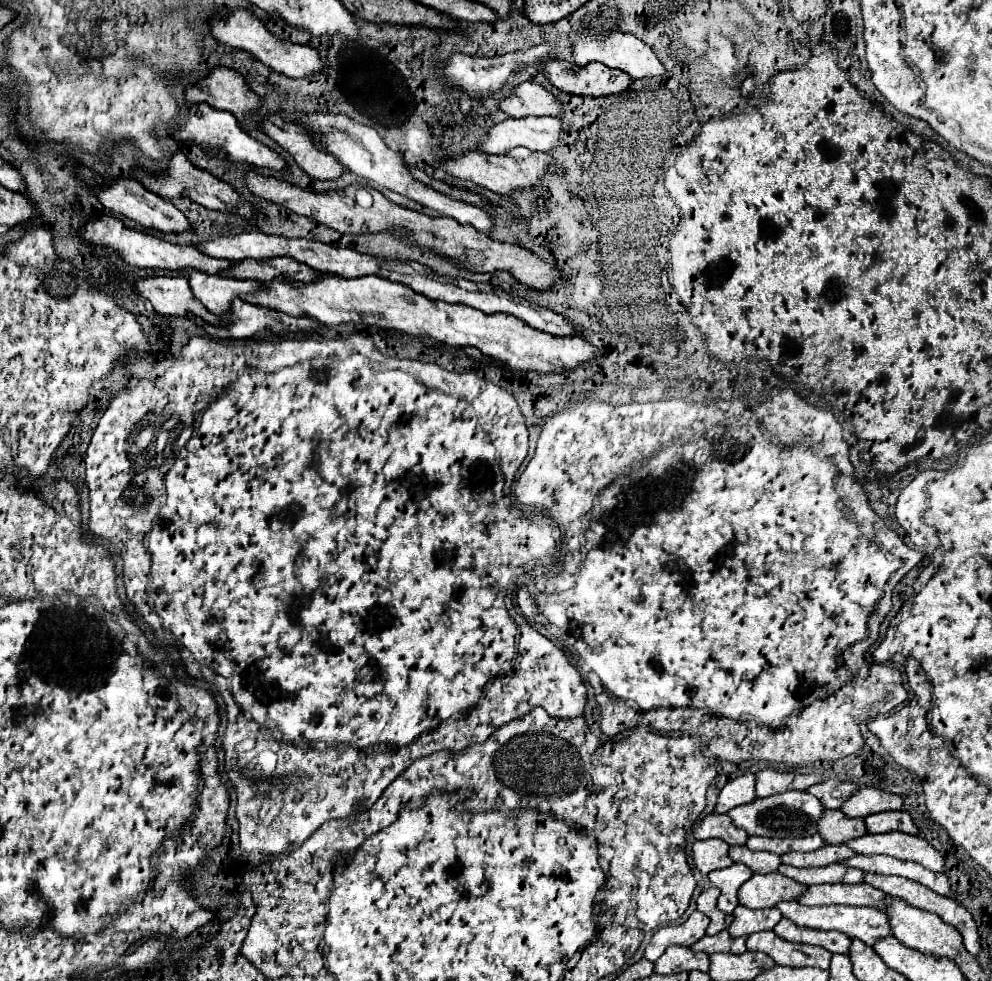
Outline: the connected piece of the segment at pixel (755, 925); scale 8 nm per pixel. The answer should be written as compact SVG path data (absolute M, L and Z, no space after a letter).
M738 905L734 909L734 921L728 927L732 937L740 935L752 935L758 931L772 931L774 925L782 919L782 913L774 909L748 909L744 905Z

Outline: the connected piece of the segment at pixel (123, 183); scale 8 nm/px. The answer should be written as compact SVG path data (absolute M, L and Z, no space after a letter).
M118 179L114 185L102 187L98 191L98 199L106 209L128 217L128 219L140 223L142 227L150 227L150 229L156 229L156 231L162 231L162 233L184 233L184 231L188 231L192 227L182 211L178 211L172 203L164 201L162 197L150 193L136 179Z

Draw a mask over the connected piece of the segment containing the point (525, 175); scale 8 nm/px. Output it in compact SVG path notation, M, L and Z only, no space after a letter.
M516 147L512 151L508 151L506 155L488 155L488 153L466 153L462 157L450 159L444 163L444 169L460 179L468 179L480 187L486 187L494 193L500 195L508 195L514 191L524 191L524 189L532 189L536 187L542 177L546 175L548 169L552 169L552 155L548 153L534 153L528 151L524 147Z

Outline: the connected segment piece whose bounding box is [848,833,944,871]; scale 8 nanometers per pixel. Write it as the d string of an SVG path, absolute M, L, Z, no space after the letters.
M868 833L848 843L848 847L852 847L858 855L890 855L902 861L916 861L930 871L944 871L942 855L922 837L904 833L882 833L882 835Z

